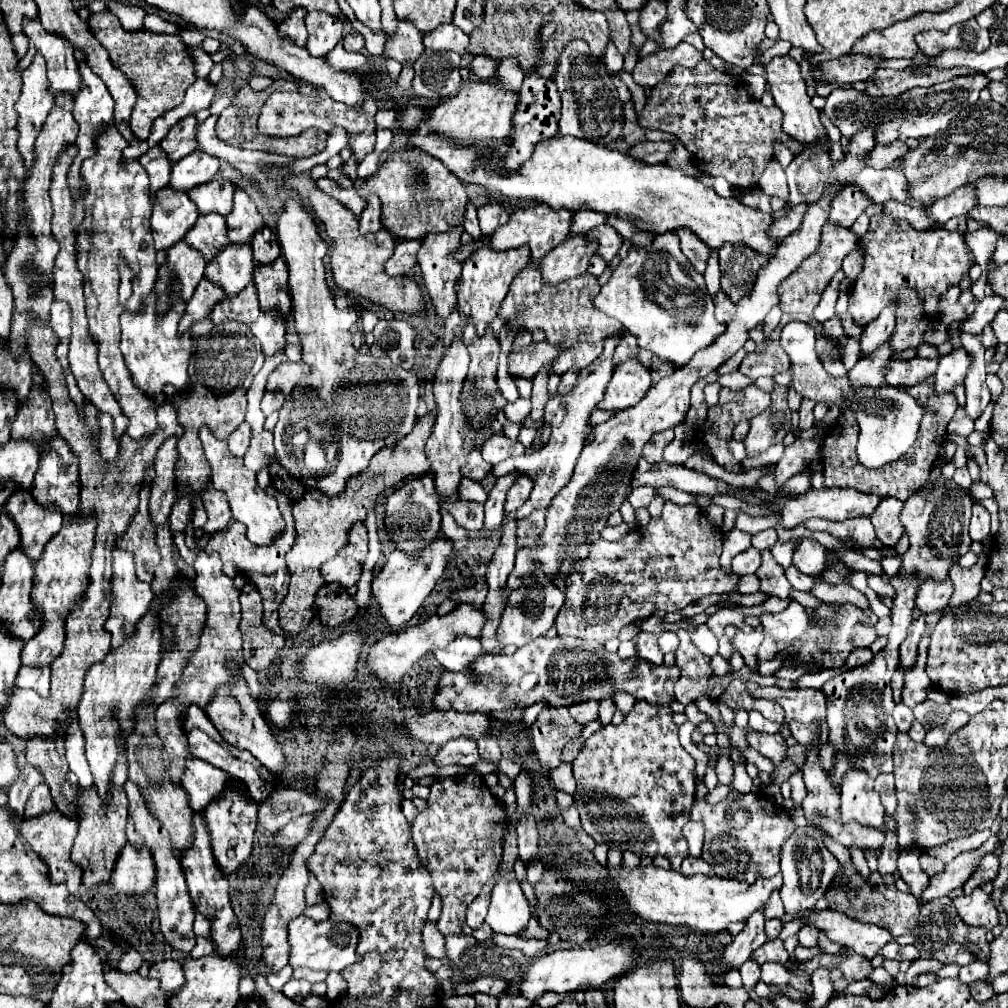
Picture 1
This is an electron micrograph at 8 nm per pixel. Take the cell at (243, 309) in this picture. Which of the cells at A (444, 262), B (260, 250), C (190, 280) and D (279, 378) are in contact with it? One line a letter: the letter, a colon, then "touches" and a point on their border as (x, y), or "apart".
A: apart
B: apart
C: apart
D: apart

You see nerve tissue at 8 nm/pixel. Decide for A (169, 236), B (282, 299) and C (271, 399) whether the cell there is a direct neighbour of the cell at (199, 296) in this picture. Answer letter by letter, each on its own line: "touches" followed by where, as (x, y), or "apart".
A: apart
B: apart
C: apart

